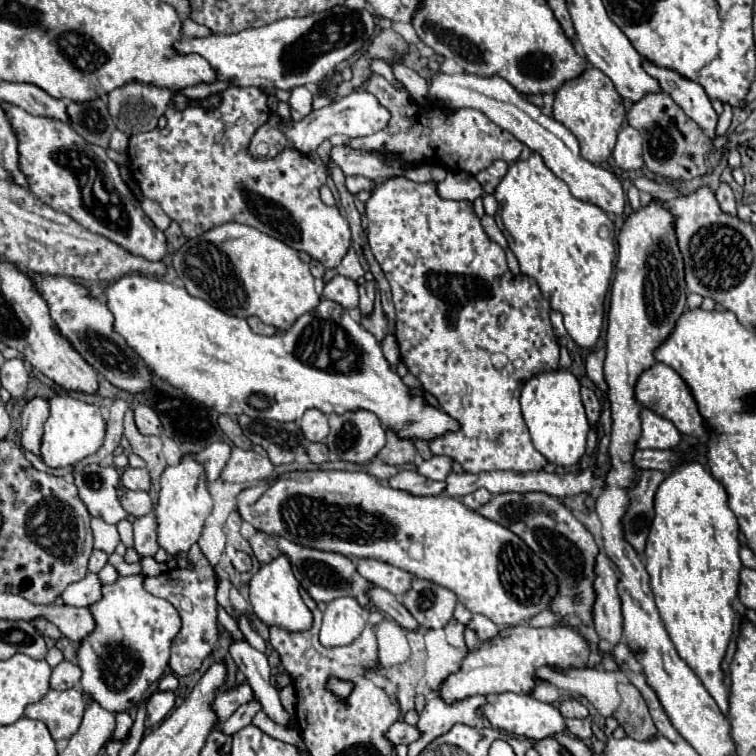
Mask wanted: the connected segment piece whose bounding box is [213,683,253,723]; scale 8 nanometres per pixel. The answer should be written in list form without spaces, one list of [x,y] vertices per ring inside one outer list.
[[[247,683],[239,685],[239,687],[233,689],[233,691],[217,693],[217,697],[215,697],[215,701],[213,701],[213,709],[215,709],[217,717],[219,717],[219,723],[223,723],[225,719],[229,719],[231,713],[233,713],[239,705],[249,703],[249,701],[253,701],[253,691],[251,691],[251,687],[249,687]]]

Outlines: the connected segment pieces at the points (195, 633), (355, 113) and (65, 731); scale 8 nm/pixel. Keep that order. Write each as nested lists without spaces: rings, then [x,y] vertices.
[[[199,545],[191,547],[187,557],[193,563],[193,567],[189,567],[189,569],[169,569],[169,571],[157,575],[157,577],[145,577],[143,579],[143,587],[151,595],[167,599],[177,609],[177,613],[181,617],[181,631],[175,635],[175,639],[171,643],[171,659],[169,659],[169,669],[177,677],[185,677],[185,675],[197,671],[201,667],[201,663],[205,661],[205,657],[213,651],[213,647],[219,639],[217,599],[215,599],[219,579],[217,579],[215,567],[201,553]]]
[[[357,91],[357,93],[351,93],[347,97],[341,97],[337,101],[333,101],[331,105],[323,107],[323,109],[317,109],[313,111],[311,115],[307,115],[305,119],[301,121],[289,121],[289,123],[283,123],[275,113],[271,115],[271,119],[255,133],[253,141],[251,141],[251,155],[253,157],[263,157],[263,151],[259,151],[259,145],[267,145],[269,147],[269,153],[265,153],[265,157],[275,157],[279,151],[283,149],[297,149],[305,155],[313,155],[315,149],[325,141],[329,139],[331,135],[347,135],[349,139],[355,139],[355,137],[367,137],[367,135],[373,135],[377,131],[381,131],[383,127],[387,127],[391,119],[391,113],[375,99],[375,95],[367,93],[367,91]]]
[[[49,689],[49,693],[41,701],[27,705],[25,717],[43,721],[51,731],[51,737],[59,741],[69,739],[79,729],[83,711],[85,711],[85,697],[79,689],[67,691]]]

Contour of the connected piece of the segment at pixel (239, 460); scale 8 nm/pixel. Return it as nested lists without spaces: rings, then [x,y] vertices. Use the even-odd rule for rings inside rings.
[[[253,445],[251,449],[233,447],[231,459],[227,461],[221,473],[221,479],[233,483],[253,483],[253,481],[267,479],[273,473],[273,469],[275,465],[271,463],[263,447],[259,445]]]

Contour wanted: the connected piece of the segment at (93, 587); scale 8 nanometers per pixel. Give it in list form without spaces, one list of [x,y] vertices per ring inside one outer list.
[[[87,573],[81,581],[71,583],[61,595],[65,605],[73,607],[91,607],[101,599],[101,581],[95,573]]]

